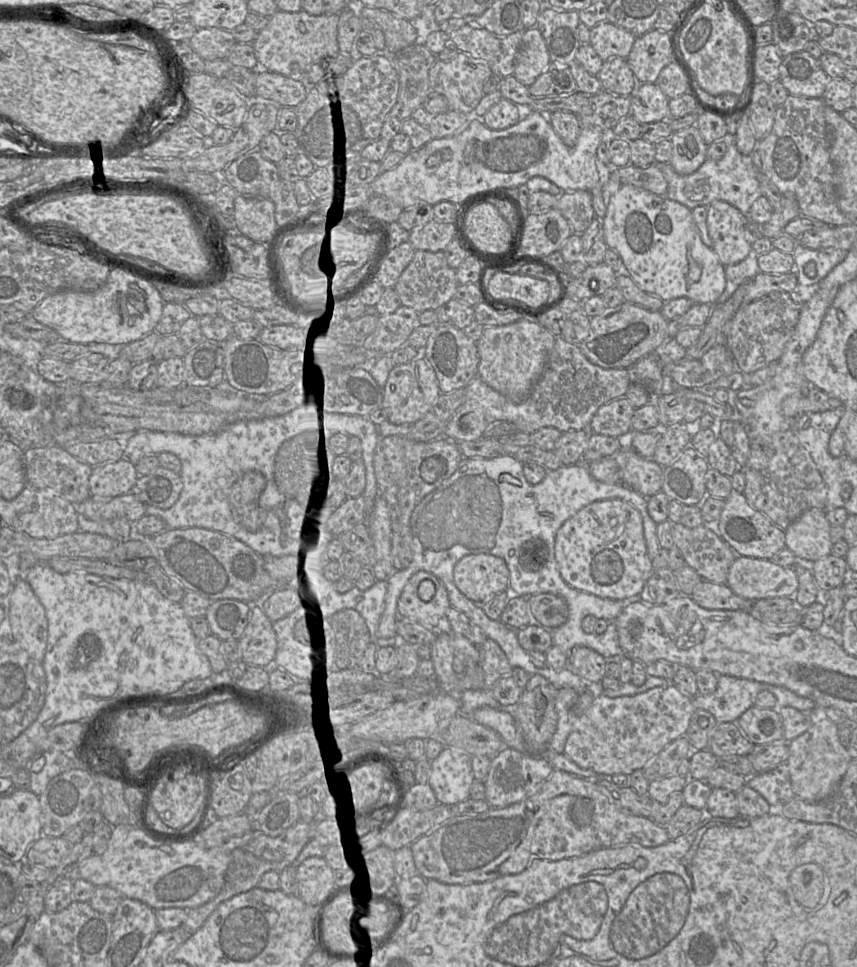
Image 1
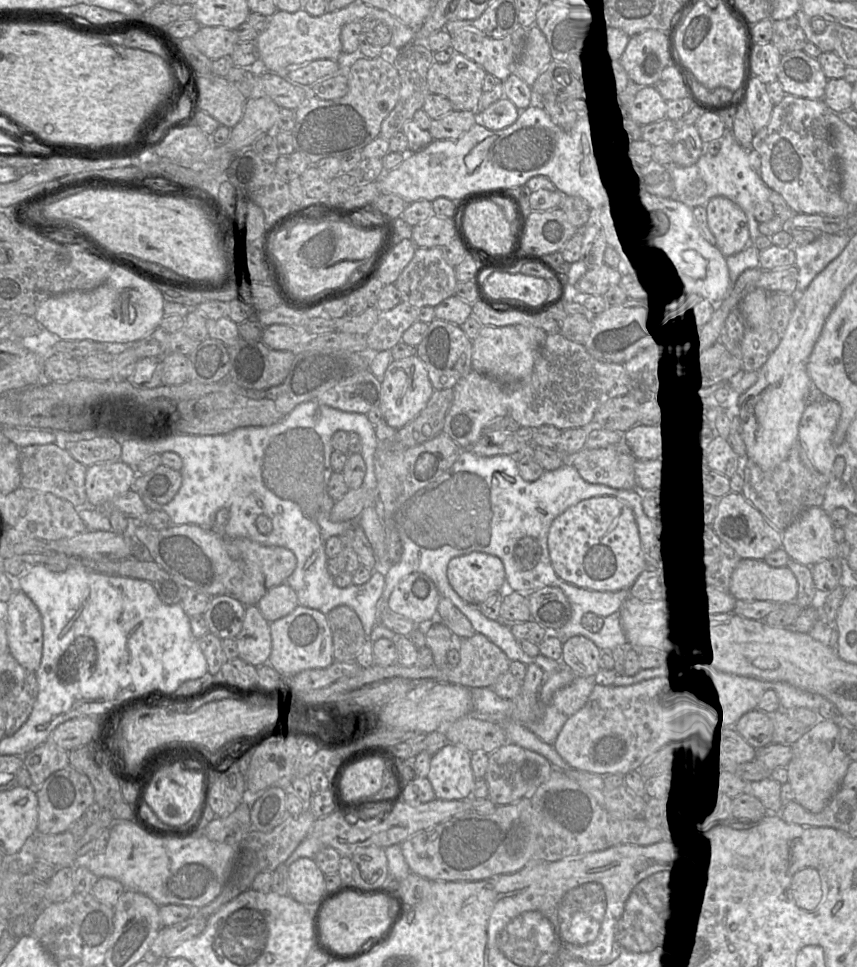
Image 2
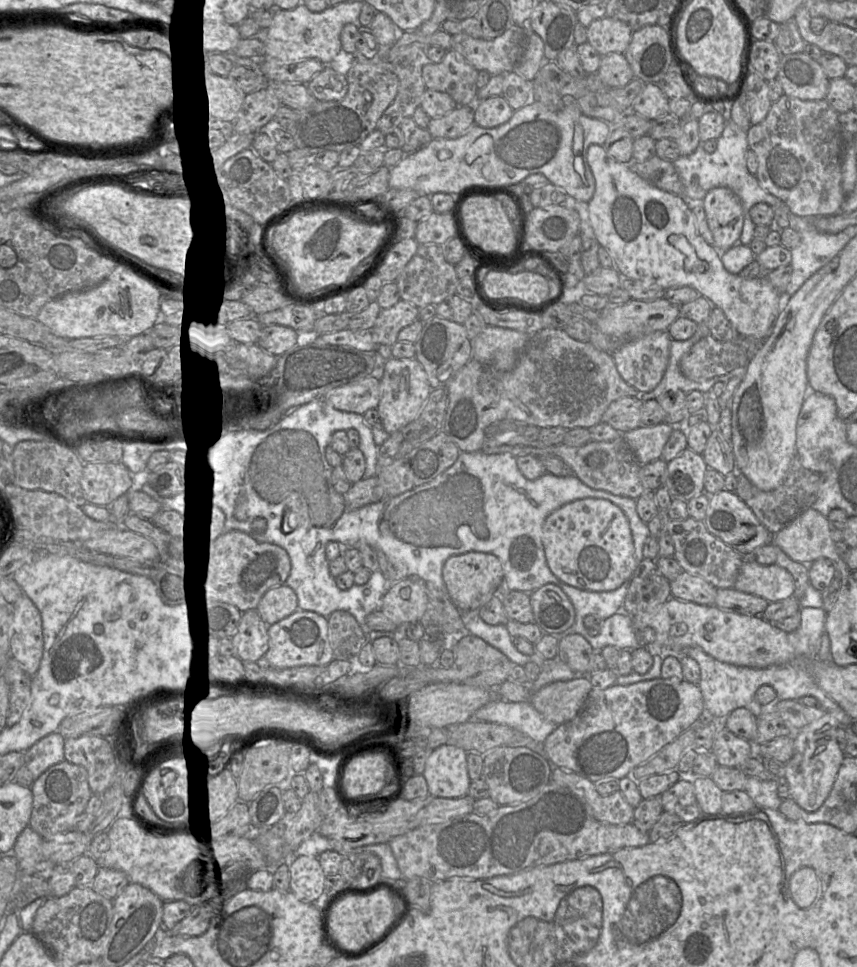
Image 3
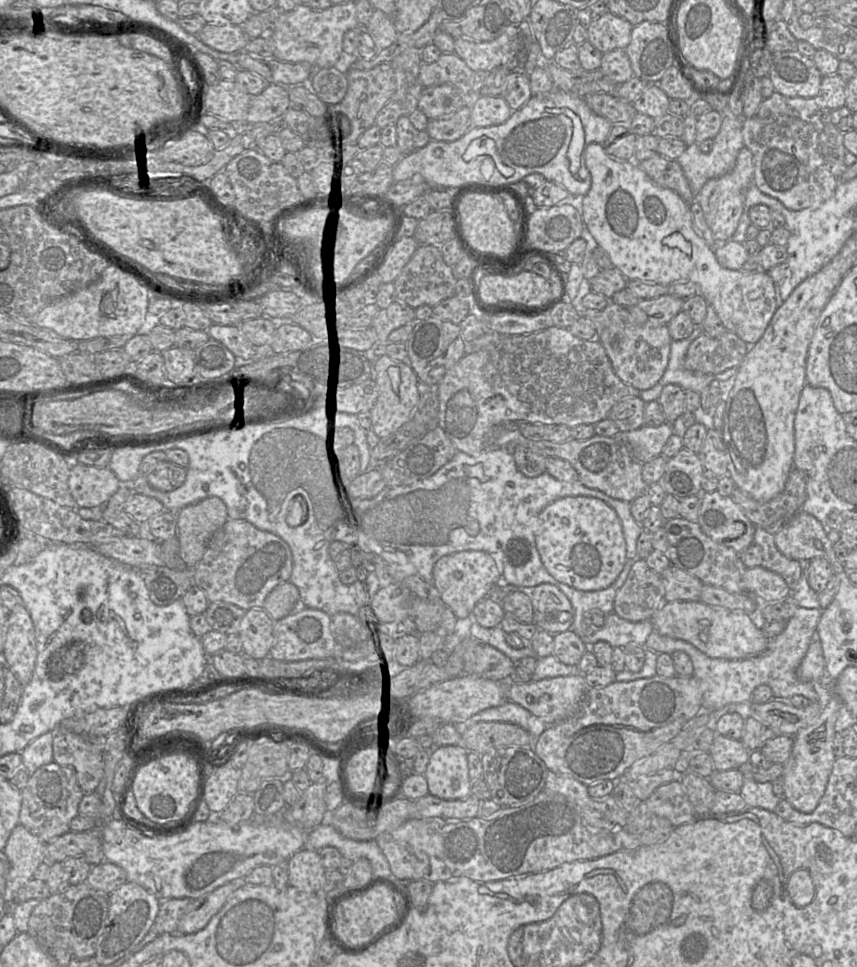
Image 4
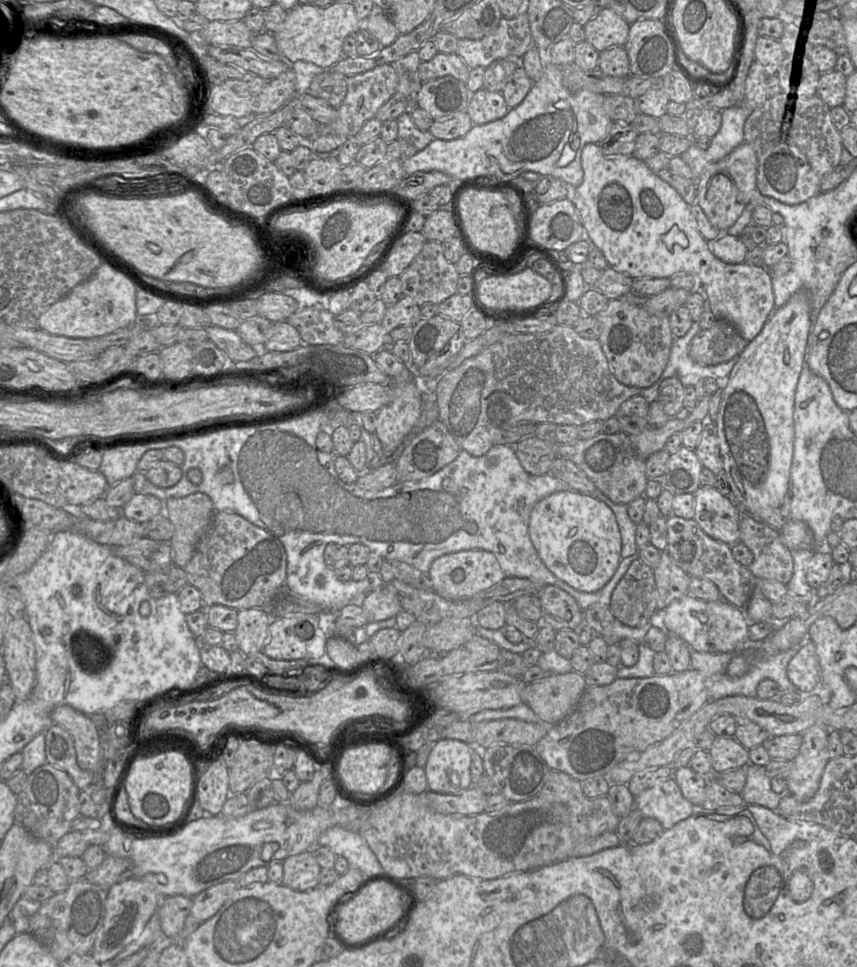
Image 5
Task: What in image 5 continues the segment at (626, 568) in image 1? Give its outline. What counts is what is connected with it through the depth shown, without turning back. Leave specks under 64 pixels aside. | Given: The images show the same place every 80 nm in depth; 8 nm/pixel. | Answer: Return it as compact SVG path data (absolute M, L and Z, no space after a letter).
M578 491L556 492L536 503L530 514L529 537L546 568L580 592L596 592L604 587L622 559L614 513L602 501Z

